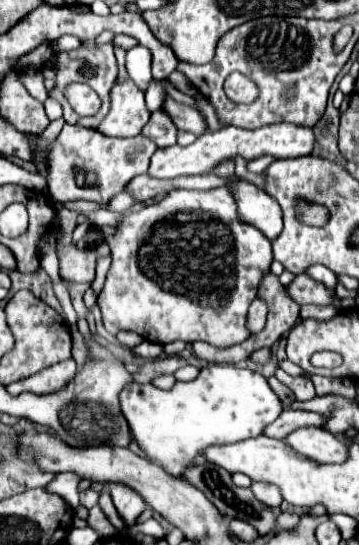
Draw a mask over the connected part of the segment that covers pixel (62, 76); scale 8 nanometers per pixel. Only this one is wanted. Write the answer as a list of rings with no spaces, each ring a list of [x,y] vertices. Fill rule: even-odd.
[[[87,41],[81,45],[81,49],[77,51],[71,51],[71,53],[59,53],[57,55],[57,87],[49,93],[51,97],[55,97],[63,109],[65,109],[65,121],[71,123],[71,125],[83,125],[83,127],[91,127],[91,129],[97,129],[99,123],[103,121],[103,117],[107,115],[109,111],[109,93],[111,93],[111,87],[115,85],[117,81],[117,61],[115,61],[115,55],[113,55],[113,45],[107,43],[107,45],[95,45],[93,41]],[[71,83],[87,83],[91,89],[95,89],[103,101],[103,107],[97,115],[93,117],[79,117],[67,103],[63,91],[67,85]]]

